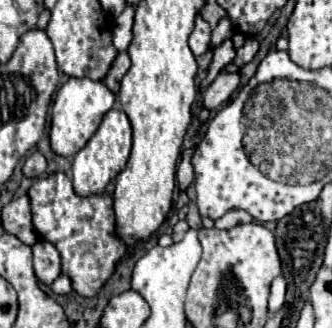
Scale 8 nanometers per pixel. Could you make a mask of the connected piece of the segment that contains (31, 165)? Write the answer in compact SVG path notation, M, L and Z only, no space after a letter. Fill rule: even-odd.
M33 152L33 154L27 158L25 166L23 166L23 174L25 174L27 178L39 178L45 170L47 170L47 160L45 160L45 156L43 156L41 152Z

